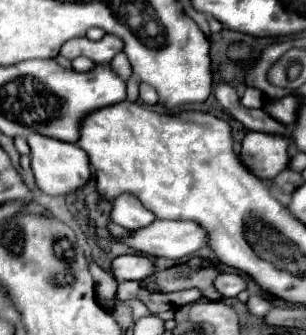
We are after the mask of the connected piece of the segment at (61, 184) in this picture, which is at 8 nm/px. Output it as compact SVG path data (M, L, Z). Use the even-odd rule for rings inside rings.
M30 135L30 159L32 159L32 171L36 177L36 185L48 193L48 195L68 195L80 187L84 187L90 179L90 163L86 151L82 151L78 145L50 139L46 135Z

